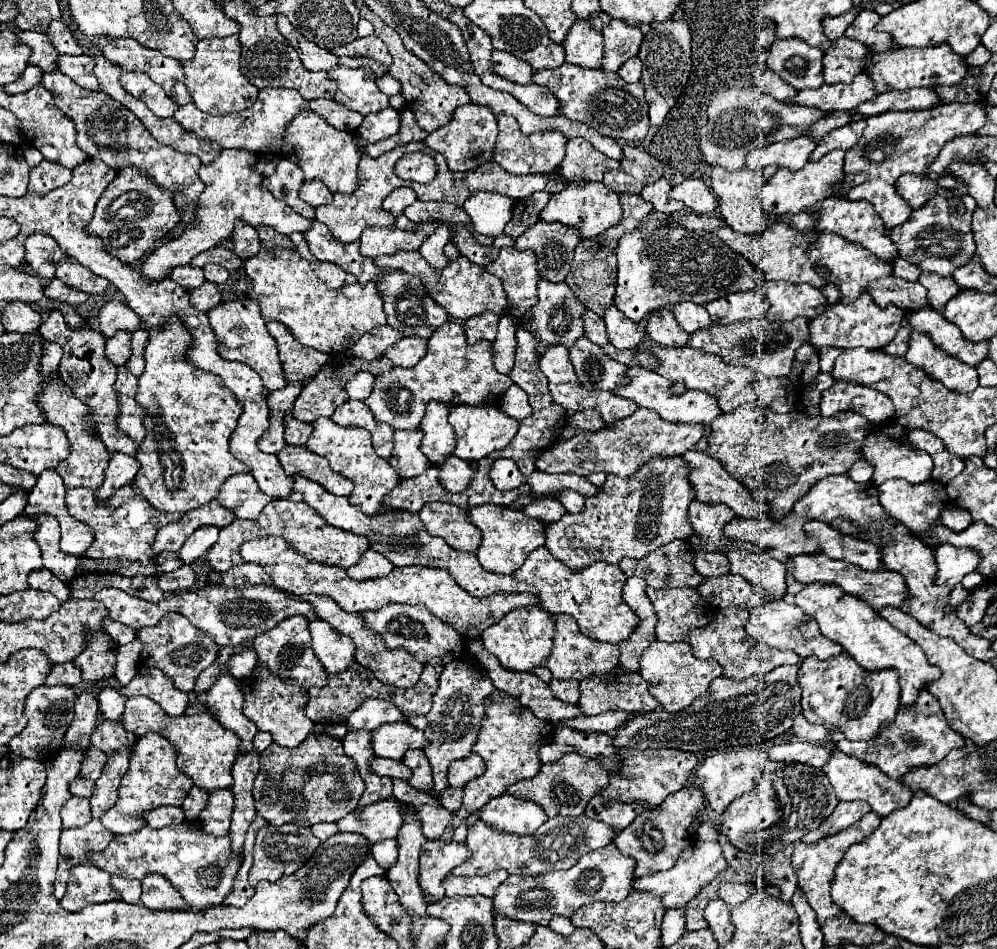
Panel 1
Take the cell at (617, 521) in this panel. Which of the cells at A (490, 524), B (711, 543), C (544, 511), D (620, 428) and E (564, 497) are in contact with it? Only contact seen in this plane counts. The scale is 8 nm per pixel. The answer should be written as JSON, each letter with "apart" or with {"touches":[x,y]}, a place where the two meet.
{"A":{"touches":[545,535]},"B":{"touches":[687,516]},"C":{"touches":[557,519]},"D":{"touches":[642,465]},"E":{"touches":[579,511]}}

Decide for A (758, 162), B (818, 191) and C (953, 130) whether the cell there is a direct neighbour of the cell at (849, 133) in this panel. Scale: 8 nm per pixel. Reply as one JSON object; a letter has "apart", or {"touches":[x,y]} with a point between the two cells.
{"A":{"touches":[812,152]},"B":{"touches":[827,153]},"C":{"touches":[859,137]}}

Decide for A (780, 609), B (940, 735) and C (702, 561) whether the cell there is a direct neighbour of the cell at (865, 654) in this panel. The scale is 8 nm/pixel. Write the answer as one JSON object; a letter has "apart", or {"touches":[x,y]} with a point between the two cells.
{"A":{"touches":[819,627]},"B":{"touches":[916,700]},"C":"apart"}

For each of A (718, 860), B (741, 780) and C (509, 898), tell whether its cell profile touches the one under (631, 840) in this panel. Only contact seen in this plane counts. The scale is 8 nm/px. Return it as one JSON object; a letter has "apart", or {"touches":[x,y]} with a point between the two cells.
{"A":{"touches":[665,869]},"B":{"touches":[703,796]},"C":{"touches":[626,855]}}

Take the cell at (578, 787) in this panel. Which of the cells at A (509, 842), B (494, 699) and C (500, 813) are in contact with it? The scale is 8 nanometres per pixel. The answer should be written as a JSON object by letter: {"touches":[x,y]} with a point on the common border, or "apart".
{"A":{"touches":[566,815]},"B":{"touches":[524,779]},"C":{"touches":[530,801]}}

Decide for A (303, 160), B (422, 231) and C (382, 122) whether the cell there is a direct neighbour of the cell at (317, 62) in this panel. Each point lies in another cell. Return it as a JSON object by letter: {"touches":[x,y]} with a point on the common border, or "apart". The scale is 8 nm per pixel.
{"A":"apart","B":"apart","C":"apart"}

